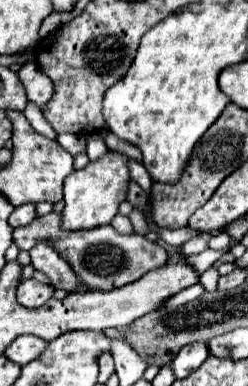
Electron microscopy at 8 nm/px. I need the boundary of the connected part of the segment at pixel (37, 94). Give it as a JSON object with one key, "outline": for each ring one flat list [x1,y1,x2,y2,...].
{"outline":[[34,62,24,64,20,68,18,76,20,76,20,80,22,80,24,88,26,88,28,100,36,102,38,108,42,108,50,100,50,94,52,94,52,82,50,82,50,78,46,78]]}

